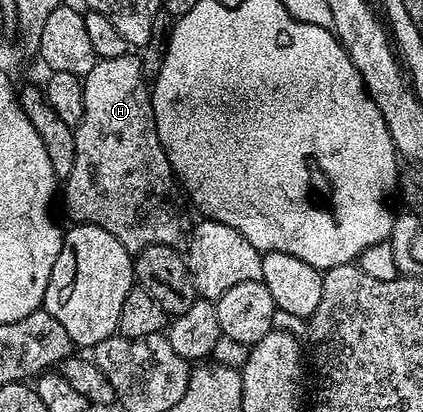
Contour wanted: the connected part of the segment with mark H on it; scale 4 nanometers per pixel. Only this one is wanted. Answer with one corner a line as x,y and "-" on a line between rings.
129,51
118,55
118,59
97,60
96,66
83,78
83,83
84,114
74,129
74,171
70,171
62,185
64,205
73,217
71,220
110,231
110,235
114,235
114,239
118,239
118,243
122,243
122,247
126,247
126,251
133,255
151,245
187,250
188,234
192,232
194,217
188,214
189,206
182,196
181,186
172,171
172,164
168,162
166,151
158,139
152,90
149,82
144,79
139,56

